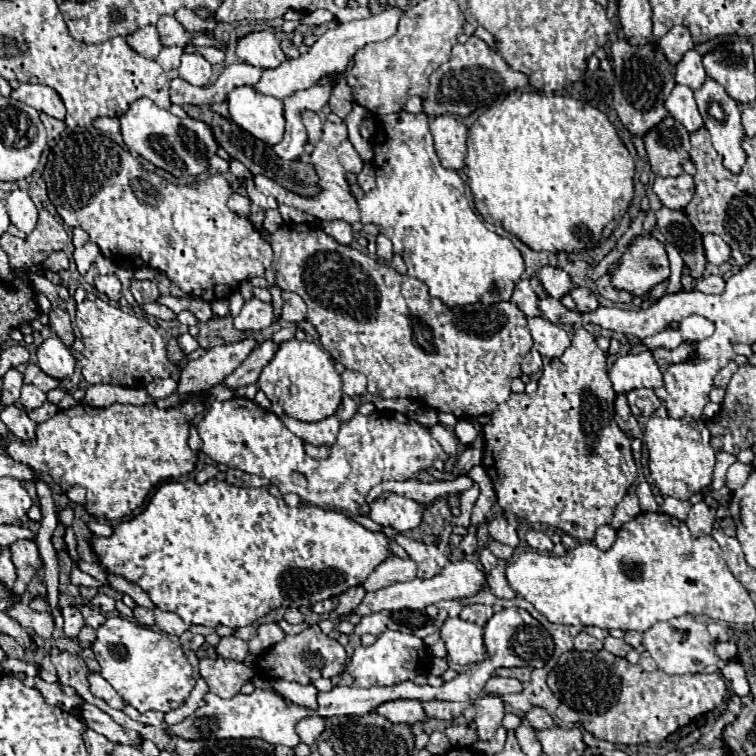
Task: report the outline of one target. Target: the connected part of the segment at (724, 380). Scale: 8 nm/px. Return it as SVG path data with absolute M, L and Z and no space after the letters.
M730 360L716 376L714 376L714 386L718 386L718 388L726 388L728 386L728 382L730 382L730 378L732 378L732 374L738 370L738 366L736 366L736 362L734 360Z

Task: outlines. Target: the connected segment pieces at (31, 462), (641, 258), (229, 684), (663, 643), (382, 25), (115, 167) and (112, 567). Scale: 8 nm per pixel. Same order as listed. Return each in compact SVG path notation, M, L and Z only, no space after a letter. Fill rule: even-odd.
M242 340L236 344L224 344L210 348L202 358L188 360L186 366L180 370L180 382L176 394L180 396L180 404L172 408L158 408L156 404L148 402L144 406L134 404L112 404L108 408L94 408L84 402L78 402L76 406L68 410L58 410L54 418L48 422L38 424L38 438L34 442L10 442L6 446L6 452L22 464L32 466L36 472L46 472L52 476L52 480L58 484L62 494L70 490L74 484L80 484L86 488L86 510L94 518L106 518L106 520L120 520L124 516L130 516L138 506L144 504L148 492L168 478L182 478L188 476L196 466L196 454L188 448L188 436L190 436L190 422L198 412L204 410L204 392L208 392L212 386L222 384L226 376L230 376L256 348L256 340Z
M652 234L636 236L626 252L610 268L612 286L632 296L646 296L650 288L668 280L670 266L666 248Z
M204 658L200 660L200 676L206 680L212 694L218 694L220 698L232 698L240 692L244 682L254 678L254 670L236 660Z
M680 616L666 622L656 622L650 630L644 632L644 648L656 660L658 668L666 674L688 674L702 672L706 666L718 664L718 656L714 654L716 642L710 638L706 624L696 616Z
M388 6L380 14L374 14L374 16L366 18L366 20L352 20L352 22L340 24L336 28L330 28L330 30L326 30L320 36L320 40L310 48L308 54L302 54L296 60L284 60L284 64L280 64L278 68L264 70L262 78L252 88L256 92L260 92L260 94L268 94L268 96L284 100L286 96L290 96L290 94L294 94L298 90L306 90L310 86L316 86L318 78L324 78L330 72L346 70L350 58L362 46L366 46L370 42L380 42L380 40L386 40L386 38L394 36L400 18L402 18L402 10L398 6Z
M84 130L62 136L48 156L42 178L48 186L48 198L64 224L86 230L90 242L100 248L104 258L130 270L148 266L166 272L166 276L188 296L202 298L206 302L228 298L240 282L264 276L272 262L272 246L264 240L264 236L248 218L240 218L228 210L226 200L232 194L232 188L220 174L208 178L206 182L178 186L154 172L148 172L128 150L116 146L110 138L100 134L94 136Z
M216 478L208 480L206 484L196 484L194 480L162 484L156 490L154 498L150 500L148 508L142 514L114 526L114 534L110 538L96 538L94 536L90 544L94 546L94 552L100 558L102 570L124 576L126 580L138 584L160 610L168 610L168 612L178 614L188 626L190 624L204 624L204 626L210 626L210 628L216 628L220 624L230 626L230 628L248 626L254 620L266 616L270 610L276 610L280 606L284 606L284 608L300 608L300 606L310 608L312 604L316 604L320 600L340 596L348 588L360 586L380 562L394 556L392 550L390 550L390 538L384 532L370 532L370 530L366 530L364 526L360 526L358 522L354 522L350 516L346 516L342 512L324 510L324 508L310 506L310 504L300 504L298 508L290 508L290 506L284 504L282 498L270 496L266 488L236 488L236 486L232 486L228 482L220 482Z

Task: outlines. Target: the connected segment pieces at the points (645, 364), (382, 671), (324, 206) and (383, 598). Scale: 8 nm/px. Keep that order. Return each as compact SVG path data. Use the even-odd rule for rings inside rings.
M640 352L640 354L626 354L620 356L612 370L608 372L612 380L612 388L616 394L628 394L636 388L660 388L662 372L656 366L652 352Z
M388 630L380 634L372 646L356 648L346 670L350 672L354 682L362 688L390 686L404 680L414 680L418 674L426 674L430 670L430 654L424 640L420 640L418 636Z
M324 122L324 134L320 138L320 142L314 146L314 152L310 156L300 156L302 162L308 162L316 168L316 172L320 174L320 186L322 186L322 192L316 196L316 198L302 198L302 196L296 196L288 190L284 190L280 184L276 184L274 180L266 178L266 176L256 176L254 178L254 184L256 188L266 194L266 196L274 196L278 204L286 204L286 206L292 206L296 210L302 210L318 220L344 220L348 224L354 224L360 220L360 210L358 210L358 204L356 204L356 198L352 196L350 191L350 185L346 182L346 170L340 166L338 162L338 154L336 154L336 146L348 138L348 132L346 132L346 124L332 124L332 122Z
M460 560L460 562L448 562L444 566L444 570L430 578L430 580L410 580L410 582L402 582L402 584L392 584L388 588L376 590L376 592L368 592L364 596L364 600L358 604L358 608L354 610L354 614L358 616L370 616L382 610L422 610L428 604L438 604L440 600L454 600L454 598L464 598L464 596L472 596L476 594L482 584L484 584L486 576L482 570L478 570L472 562L468 560Z

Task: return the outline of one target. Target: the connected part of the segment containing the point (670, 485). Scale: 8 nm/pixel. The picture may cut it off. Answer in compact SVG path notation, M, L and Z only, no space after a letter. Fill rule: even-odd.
M652 416L644 428L644 442L650 452L650 478L662 496L688 500L712 484L716 452L710 446L710 432L702 422L686 418Z

